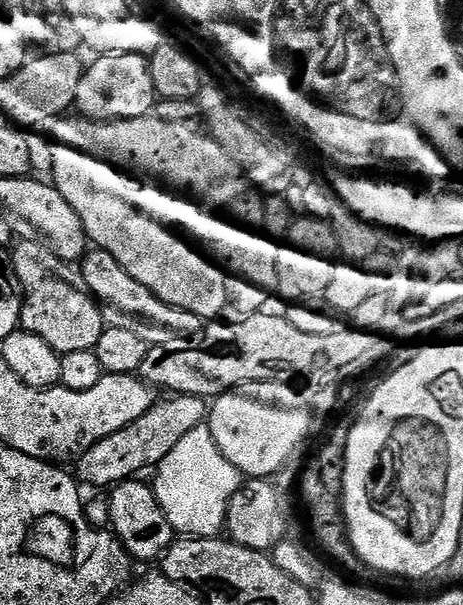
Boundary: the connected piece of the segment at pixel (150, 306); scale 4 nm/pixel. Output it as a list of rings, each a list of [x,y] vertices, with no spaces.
[[[99,248],[89,249],[78,269],[84,277],[83,289],[99,302],[100,309],[104,311],[105,327],[126,328],[126,332],[142,336],[149,347],[169,346],[195,339],[206,325],[205,319],[158,300],[158,296],[154,296],[150,288],[138,284],[138,280],[134,280],[134,276],[130,276],[130,272],[126,272],[126,268],[122,268],[122,264],[110,256],[110,252]]]

